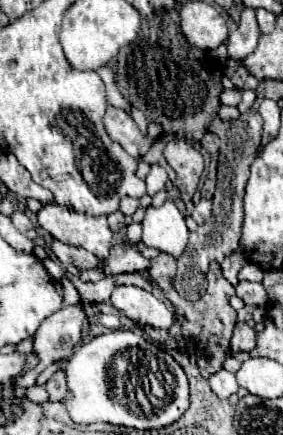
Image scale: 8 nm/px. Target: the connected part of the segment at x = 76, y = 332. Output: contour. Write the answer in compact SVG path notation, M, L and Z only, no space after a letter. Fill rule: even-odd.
M68 305L56 311L52 317L44 319L36 337L34 337L34 353L38 357L38 365L24 373L16 385L21 388L32 387L36 377L52 363L68 359L78 343L82 343L82 327L86 321L84 307Z

